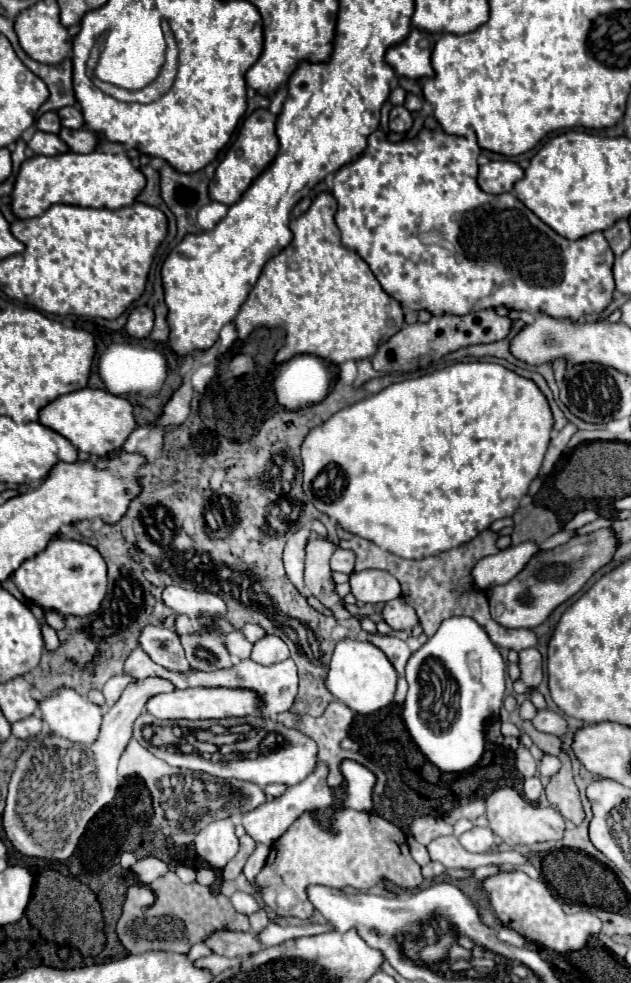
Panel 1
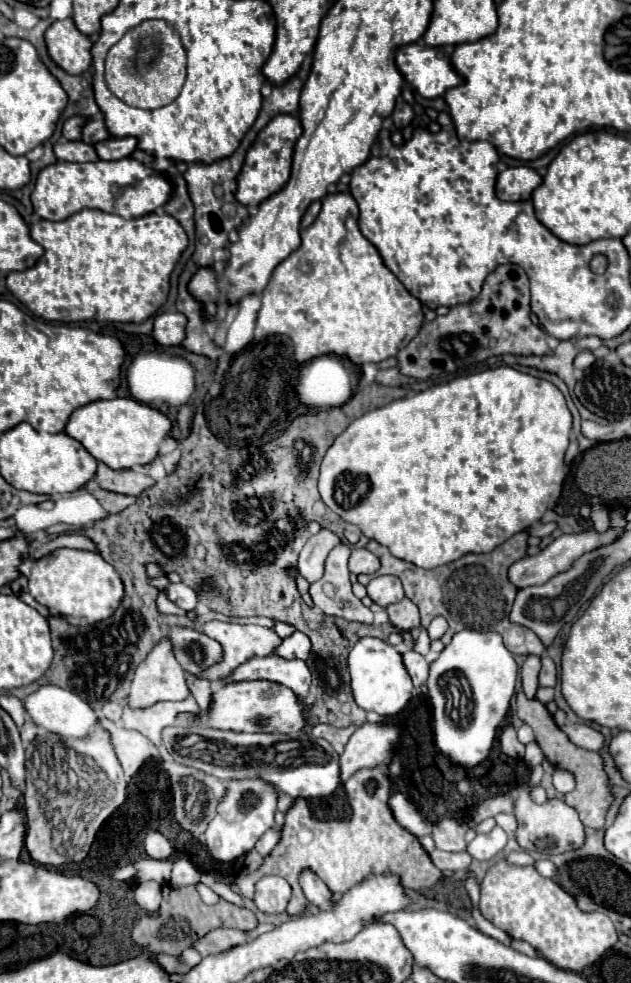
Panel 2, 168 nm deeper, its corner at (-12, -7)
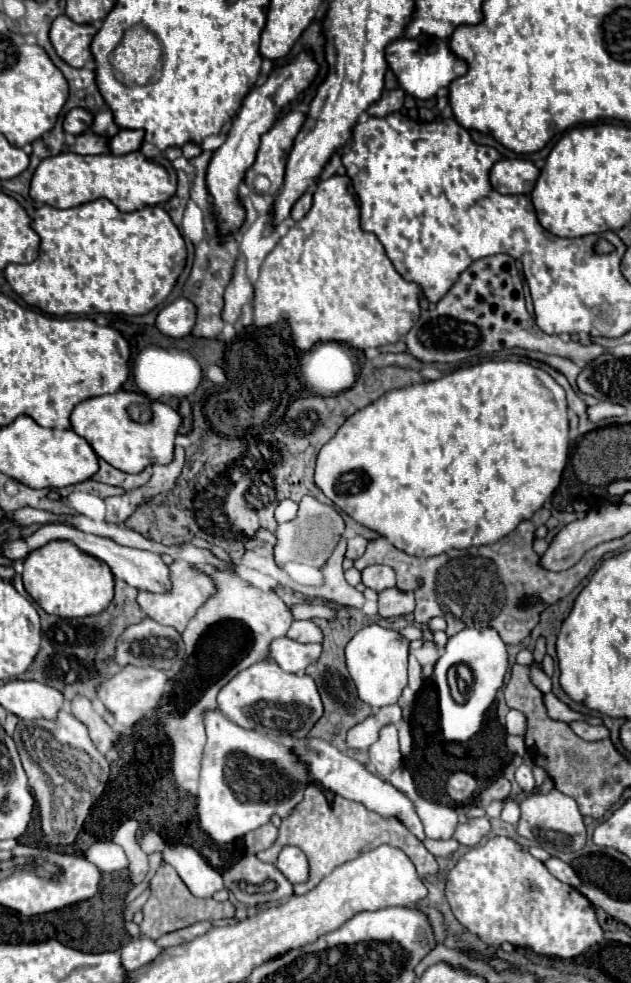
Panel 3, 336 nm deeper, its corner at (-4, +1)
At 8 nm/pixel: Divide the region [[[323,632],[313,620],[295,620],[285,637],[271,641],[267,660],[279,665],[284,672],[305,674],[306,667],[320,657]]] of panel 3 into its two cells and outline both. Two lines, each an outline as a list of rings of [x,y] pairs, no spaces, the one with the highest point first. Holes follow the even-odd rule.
[[[295,620],[288,628],[286,637],[304,644],[316,644],[323,641],[323,632],[313,620]]]
[[[285,636],[271,641],[267,660],[279,665],[284,672],[302,675],[305,674],[306,667],[310,663],[315,663],[318,660],[321,651],[321,643],[298,643],[298,641]]]

